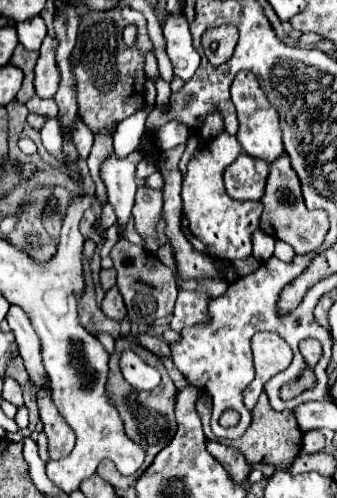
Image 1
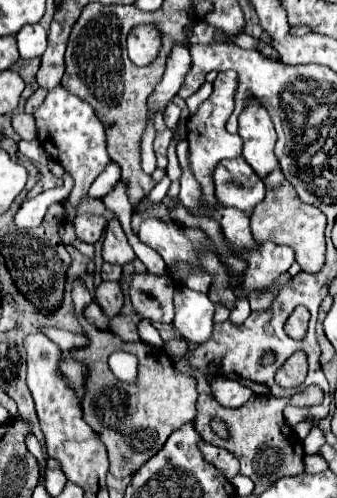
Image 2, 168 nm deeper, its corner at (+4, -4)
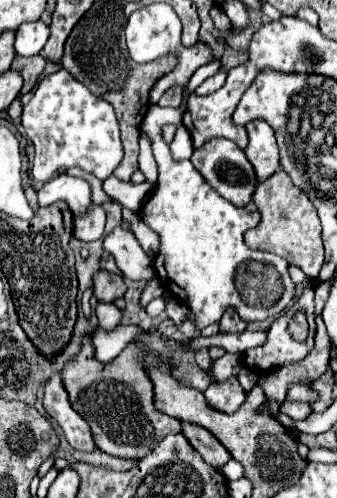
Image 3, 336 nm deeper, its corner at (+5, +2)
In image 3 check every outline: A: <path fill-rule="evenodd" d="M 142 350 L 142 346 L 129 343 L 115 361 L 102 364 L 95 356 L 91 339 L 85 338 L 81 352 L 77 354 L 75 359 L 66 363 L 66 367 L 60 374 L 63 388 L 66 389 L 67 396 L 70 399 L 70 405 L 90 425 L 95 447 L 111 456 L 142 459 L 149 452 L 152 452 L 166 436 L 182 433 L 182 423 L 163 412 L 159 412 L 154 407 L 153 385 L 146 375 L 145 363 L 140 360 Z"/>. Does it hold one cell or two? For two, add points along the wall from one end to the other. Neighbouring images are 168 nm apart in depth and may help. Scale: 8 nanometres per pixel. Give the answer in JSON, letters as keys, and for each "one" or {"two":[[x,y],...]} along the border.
{"A":"one"}

